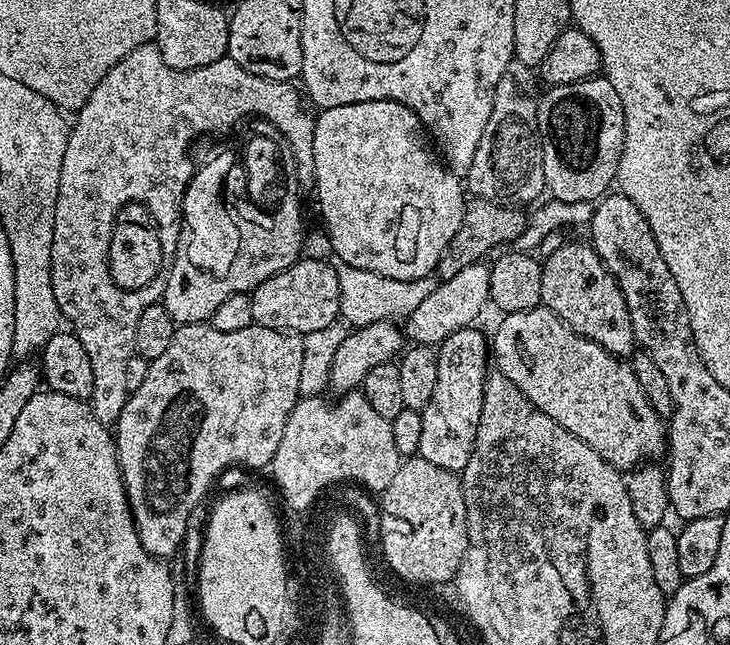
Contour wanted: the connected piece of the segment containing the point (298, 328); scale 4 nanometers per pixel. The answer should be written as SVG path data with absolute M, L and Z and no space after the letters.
M301 258L295 264L266 278L266 282L252 289L250 295L250 307L254 310L253 324L261 324L279 332L324 332L335 320L341 319L338 274L334 274L327 259Z

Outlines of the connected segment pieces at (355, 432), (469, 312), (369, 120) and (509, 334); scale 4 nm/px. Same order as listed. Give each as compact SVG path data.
M363 391L345 392L339 397L337 404L328 404L320 396L308 396L296 401L294 410L286 422L286 430L282 430L282 442L278 442L278 450L270 465L270 473L276 479L279 495L290 499L292 504L308 504L316 489L330 480L344 483L345 476L358 475L357 485L363 486L369 493L379 494L394 478L402 457L394 446L394 430L391 420L382 418L366 402Z
M487 263L471 264L466 270L458 270L454 278L440 280L436 289L428 295L414 310L406 317L406 336L412 344L431 344L438 346L454 330L462 330L477 323L480 311L484 303L489 303L490 297L490 268Z
M393 100L358 102L350 106L325 108L319 115L315 117L316 125L314 126L314 178L316 179L314 191L316 191L316 200L320 203L320 212L324 215L324 224L328 227L328 240L333 248L331 251L338 258L342 258L342 262L350 262L350 266L358 266L358 270L370 270L386 278L417 280L423 276L432 276L436 270L436 263L442 258L450 238L454 238L458 226L462 226L466 188L461 177L455 176L443 159L437 155L426 135L424 125L404 104Z
M543 306L531 308L525 312L509 312L501 315L499 318L501 319L500 325L497 326L496 333L491 333L490 336L490 352L494 357L495 367L497 364L500 367L497 368L499 375L510 378L510 382L514 382L514 386L518 386L518 390L522 390L522 394L532 403L534 408L542 414L554 418L554 422L558 422L558 426L570 430L570 434L574 434L574 438L582 438L582 442L586 442L586 446L590 446L590 450L598 450L598 454L602 454L602 458L606 458L606 462L610 462L610 466L614 466L615 468L631 470L640 467L645 462L655 461L657 458L665 455L665 421L656 413L656 407L646 398L646 394L642 394L642 386L638 386L638 378L627 359L610 354L605 348L598 346L598 342L590 342L590 338L579 336L567 322L562 318L558 318L558 314L554 314L550 309Z

